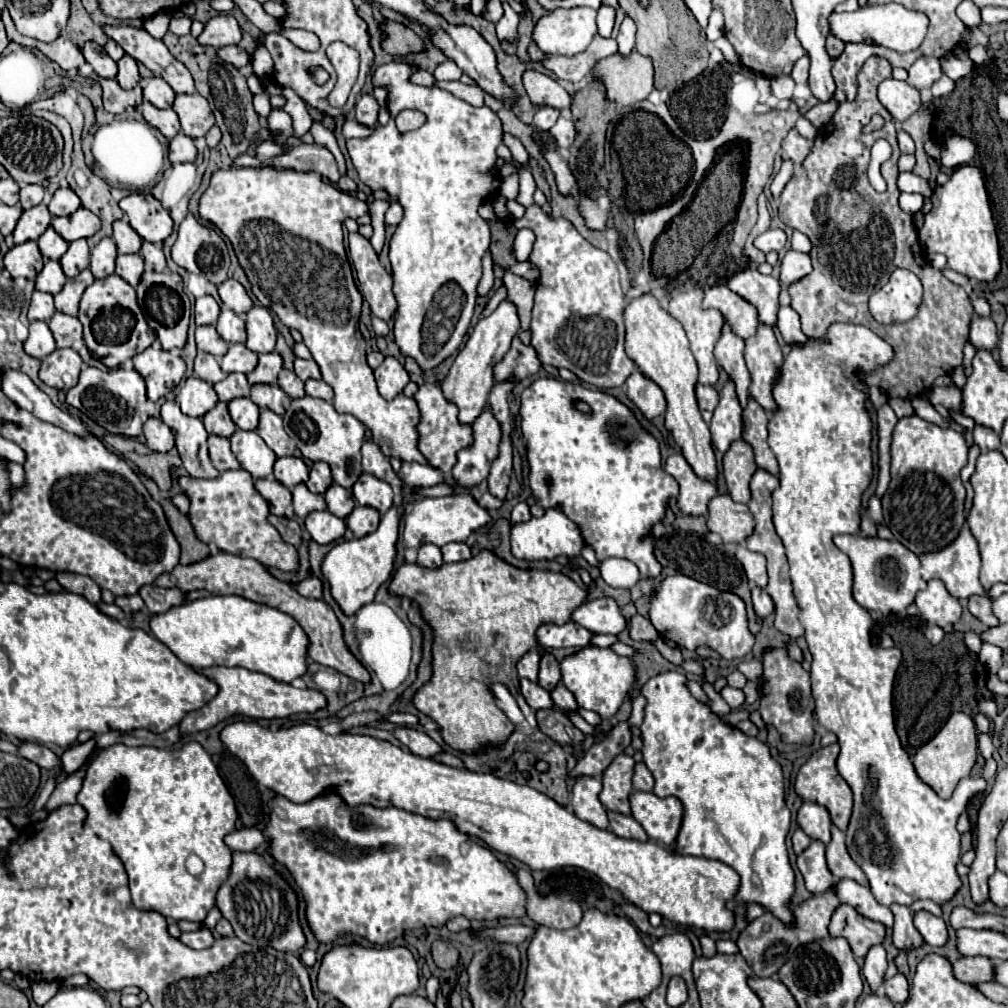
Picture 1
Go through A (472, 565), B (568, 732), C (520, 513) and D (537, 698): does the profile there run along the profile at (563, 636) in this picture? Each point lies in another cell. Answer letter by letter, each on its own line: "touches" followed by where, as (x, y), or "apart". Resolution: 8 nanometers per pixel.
A: touches (547, 623)
B: apart
C: apart
D: apart

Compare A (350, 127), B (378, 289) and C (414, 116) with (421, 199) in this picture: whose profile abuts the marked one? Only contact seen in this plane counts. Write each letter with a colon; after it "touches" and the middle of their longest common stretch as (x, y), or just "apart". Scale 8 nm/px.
A: touches (361, 136)
B: touches (394, 295)
C: touches (410, 129)

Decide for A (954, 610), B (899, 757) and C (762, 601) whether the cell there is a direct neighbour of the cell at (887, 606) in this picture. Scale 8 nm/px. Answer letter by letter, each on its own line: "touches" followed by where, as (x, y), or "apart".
A: touches (920, 591)
B: touches (851, 569)
C: apart

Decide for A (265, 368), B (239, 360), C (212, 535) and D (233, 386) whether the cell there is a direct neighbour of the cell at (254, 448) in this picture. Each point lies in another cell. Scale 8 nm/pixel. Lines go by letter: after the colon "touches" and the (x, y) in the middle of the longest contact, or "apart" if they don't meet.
A: apart
B: apart
C: touches (249, 472)
D: apart

